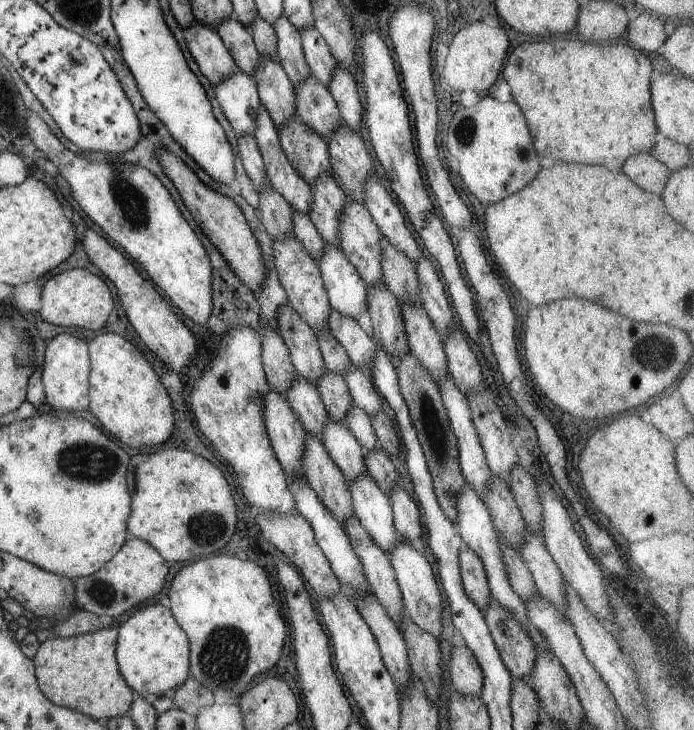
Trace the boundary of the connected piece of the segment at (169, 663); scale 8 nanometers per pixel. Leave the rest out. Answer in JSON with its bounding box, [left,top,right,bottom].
[116,604,190,700]

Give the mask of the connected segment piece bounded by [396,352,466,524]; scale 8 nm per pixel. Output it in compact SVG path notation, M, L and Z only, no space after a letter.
M408 352L406 356L402 356L398 360L396 370L400 392L406 401L412 418L412 424L416 428L420 444L426 456L436 498L442 512L446 514L446 518L456 524L456 516L458 516L456 494L464 488L466 482L459 465L457 438L454 436L454 432L452 432L446 408L444 408L442 402L439 386L437 382L434 382L432 376L428 374L428 370L420 364L420 360L416 360L416 356L412 356L411 352Z

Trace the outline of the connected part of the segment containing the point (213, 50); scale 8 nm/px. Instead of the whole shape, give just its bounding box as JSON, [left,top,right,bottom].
[183,21,236,86]

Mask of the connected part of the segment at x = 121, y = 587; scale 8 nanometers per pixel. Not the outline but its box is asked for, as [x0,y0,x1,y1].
[75,536,170,618]

